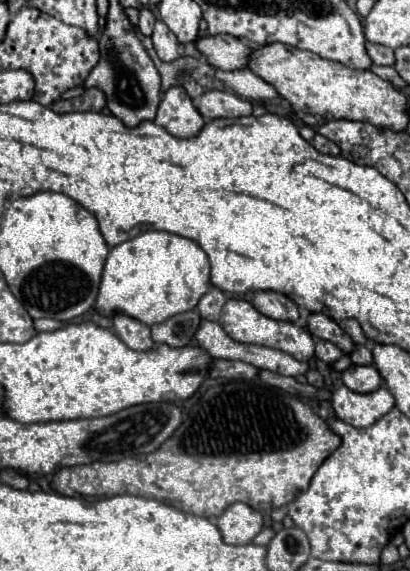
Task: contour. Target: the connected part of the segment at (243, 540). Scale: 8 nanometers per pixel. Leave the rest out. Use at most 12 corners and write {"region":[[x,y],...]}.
{"region":[[235,502],[217,518],[227,544],[249,544],[263,516]]}

